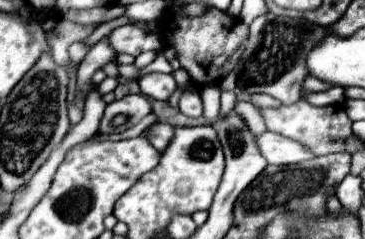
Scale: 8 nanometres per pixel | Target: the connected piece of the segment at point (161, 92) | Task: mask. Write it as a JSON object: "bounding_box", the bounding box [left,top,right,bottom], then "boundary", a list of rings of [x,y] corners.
{"bounding_box":[139,73,177,101],"boundary":[[[147,73],[147,75],[139,77],[139,87],[141,87],[143,95],[149,95],[151,99],[165,101],[165,99],[169,99],[169,95],[175,91],[177,85],[175,85],[173,75]]]}

